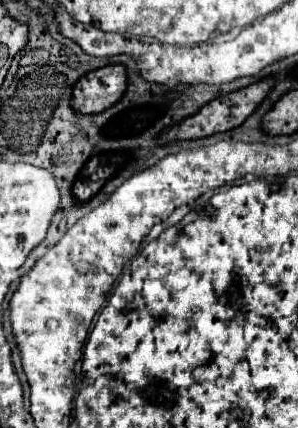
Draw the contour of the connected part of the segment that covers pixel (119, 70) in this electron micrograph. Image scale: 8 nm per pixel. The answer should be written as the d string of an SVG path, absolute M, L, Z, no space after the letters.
M106 65L86 73L78 85L74 85L74 109L80 113L100 113L118 103L126 93L126 67Z

